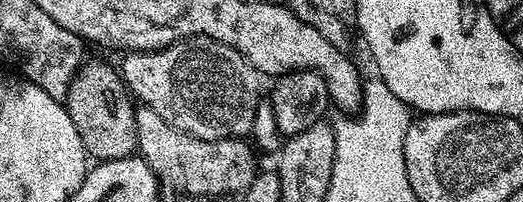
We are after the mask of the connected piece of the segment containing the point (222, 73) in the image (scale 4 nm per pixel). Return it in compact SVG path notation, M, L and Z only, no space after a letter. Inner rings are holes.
M188 37L185 41L175 41L164 49L150 49L147 53L129 52L124 61L122 76L127 85L129 94L139 104L148 105L166 123L170 123L178 131L191 137L217 141L227 137L247 138L254 127L256 107L261 100L260 81L261 74L236 49L226 47L209 37ZM176 61L188 61L188 73L192 76L192 85L184 85L184 73L176 69Z

